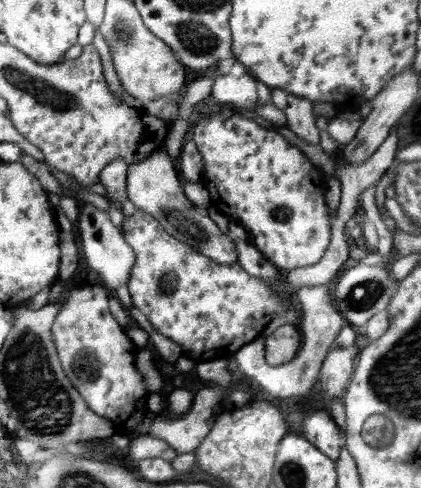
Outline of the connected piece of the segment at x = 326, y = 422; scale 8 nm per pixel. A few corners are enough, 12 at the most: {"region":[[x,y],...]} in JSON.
{"region":[[328,412],[306,417],[302,436],[338,460],[343,446]]}

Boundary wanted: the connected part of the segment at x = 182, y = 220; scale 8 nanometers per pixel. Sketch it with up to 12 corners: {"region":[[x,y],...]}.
{"region":[[162,143],[128,169],[126,196],[218,264],[234,241],[196,212]]}

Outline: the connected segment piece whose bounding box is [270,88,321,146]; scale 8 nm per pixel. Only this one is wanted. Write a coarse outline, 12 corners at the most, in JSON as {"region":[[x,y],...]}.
{"region":[[281,88],[272,102],[287,128],[308,144],[320,144],[314,103]]}

